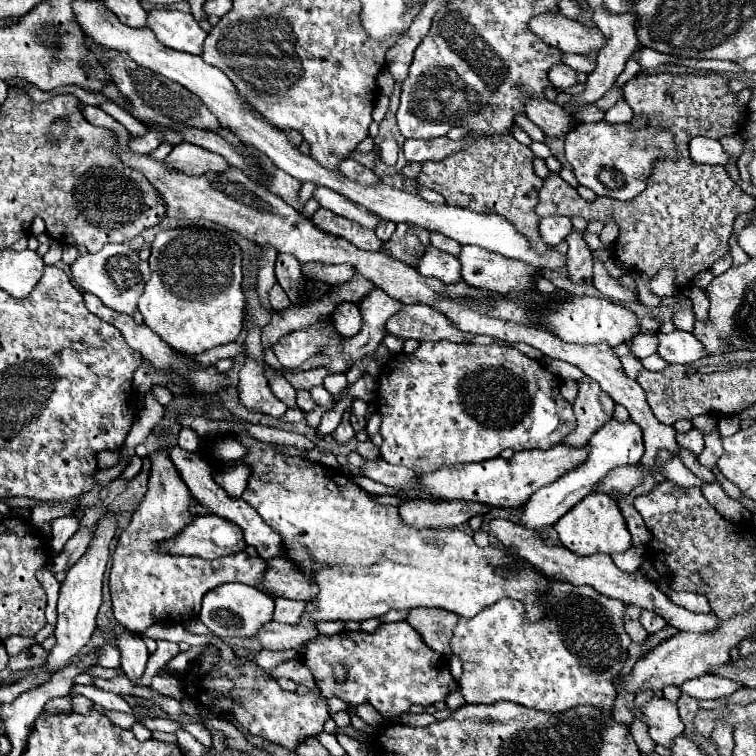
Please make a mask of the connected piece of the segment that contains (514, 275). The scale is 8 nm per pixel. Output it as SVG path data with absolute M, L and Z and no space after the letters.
M462 246L458 258L462 264L462 280L470 286L500 294L534 288L534 274L538 270L518 260L504 258L478 246Z

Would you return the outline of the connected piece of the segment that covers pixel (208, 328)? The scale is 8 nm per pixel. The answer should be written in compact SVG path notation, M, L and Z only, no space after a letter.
M200 226L172 228L158 232L150 250L152 276L138 300L144 324L188 356L234 342L244 322L244 294L242 250L232 234Z

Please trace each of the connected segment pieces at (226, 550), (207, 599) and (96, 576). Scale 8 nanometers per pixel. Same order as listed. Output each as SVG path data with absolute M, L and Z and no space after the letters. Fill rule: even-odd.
M208 514L194 518L182 528L182 532L158 542L154 548L174 556L220 558L244 550L246 542L242 538L242 530L234 522Z
M222 584L214 590L210 590L202 600L200 620L220 638L232 638L232 636L254 636L260 626L272 620L274 614L274 600L266 592L260 592L254 586L246 584Z
M108 512L98 520L98 528L94 532L92 544L86 550L86 554L70 568L66 580L60 586L60 598L58 598L58 624L56 624L56 646L50 650L46 664L40 668L34 668L30 672L24 672L24 676L38 676L38 674L54 674L56 670L68 666L74 656L88 644L92 632L96 630L96 616L98 608L102 604L102 578L108 562L108 546L116 532L116 516Z

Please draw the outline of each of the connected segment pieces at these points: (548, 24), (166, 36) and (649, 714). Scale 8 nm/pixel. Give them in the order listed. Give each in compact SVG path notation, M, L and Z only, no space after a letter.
M560 12L532 16L532 20L528 20L528 30L562 52L586 54L604 46L604 38L596 28L586 28Z
M150 10L148 28L168 48L198 56L202 54L206 32L198 26L192 14L178 10Z
M650 698L642 708L630 706L630 712L634 718L642 720L650 728L650 736L656 744L662 744L666 748L672 748L674 738L684 730L684 724L678 716L678 708L674 702L668 702L666 698Z

